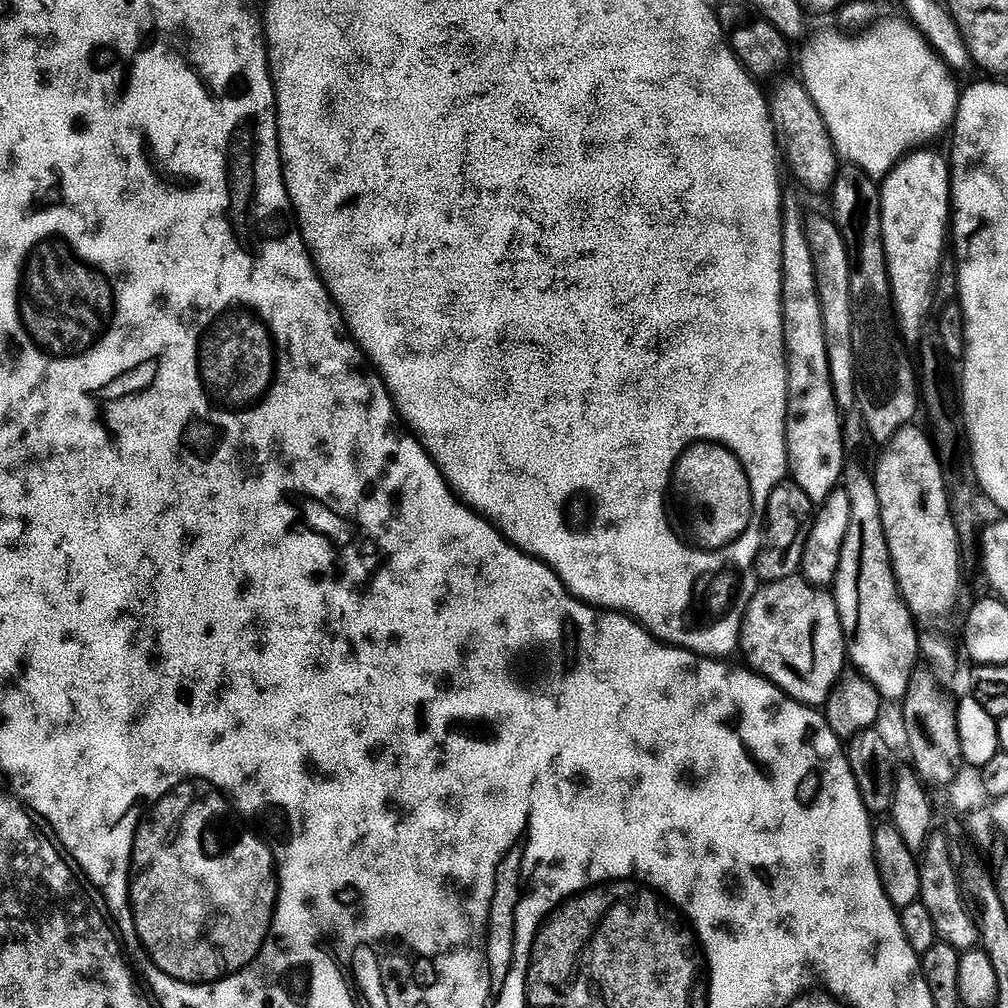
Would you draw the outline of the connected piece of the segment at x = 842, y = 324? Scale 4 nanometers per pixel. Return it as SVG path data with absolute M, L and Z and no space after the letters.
M804 216L806 241L810 244L810 251L813 254L814 270L816 271L817 294L821 300L822 322L825 324L826 353L832 352L829 358L831 384L836 380L846 382L848 392L856 392L856 363L854 362L854 324L852 322L852 299L850 298L850 258L848 247L838 230L835 219L824 216Z

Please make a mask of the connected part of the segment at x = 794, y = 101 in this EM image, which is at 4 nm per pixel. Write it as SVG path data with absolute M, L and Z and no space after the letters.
M784 74L770 88L770 120L776 129L779 151L788 159L788 168L796 175L796 180L808 192L820 196L831 193L836 185L836 176L842 167L830 130L804 83L796 74Z

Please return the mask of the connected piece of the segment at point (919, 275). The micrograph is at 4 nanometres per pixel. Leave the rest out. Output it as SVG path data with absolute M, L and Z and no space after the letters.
M916 150L900 161L887 176L883 177L880 188L880 213L882 214L882 232L884 249L888 259L888 277L892 283L892 302L898 324L910 335L920 332L920 323L924 320L924 311L928 308L928 299L932 296L932 287L936 284L936 275L940 272L940 263L944 260L944 239L950 236L950 209L952 207L952 174L950 164L932 150Z

